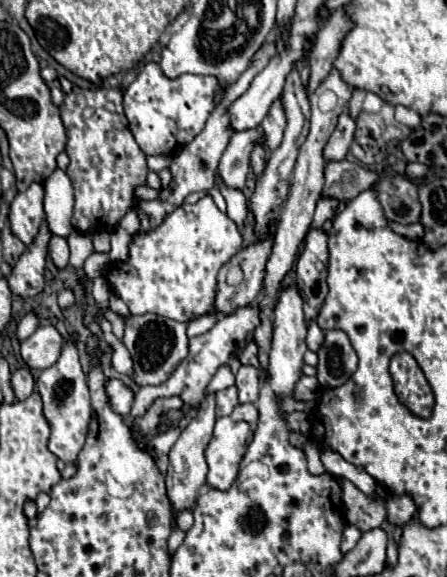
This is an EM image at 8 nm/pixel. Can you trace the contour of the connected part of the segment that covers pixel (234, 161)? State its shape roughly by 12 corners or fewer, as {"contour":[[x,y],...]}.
{"contour":[[259,127],[233,133],[219,161],[225,185],[245,187]]}

